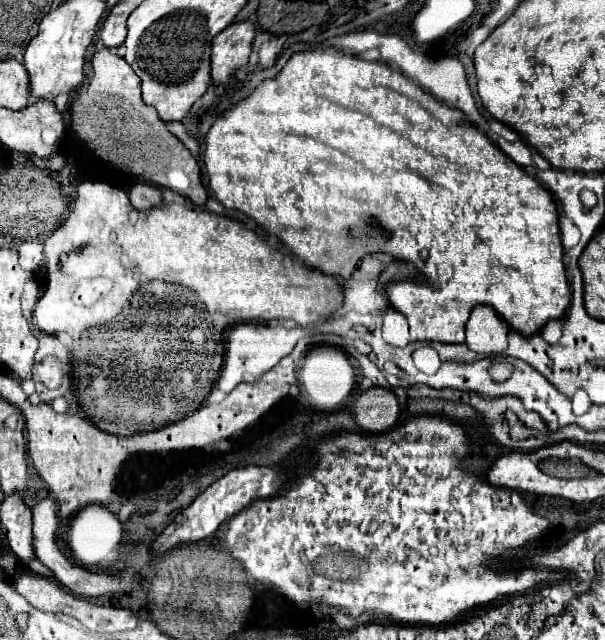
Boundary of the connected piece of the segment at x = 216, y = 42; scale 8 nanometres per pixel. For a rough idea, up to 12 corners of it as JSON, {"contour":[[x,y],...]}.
{"contour":[[233,23],[213,39],[211,77],[227,85],[247,65],[255,27]]}

